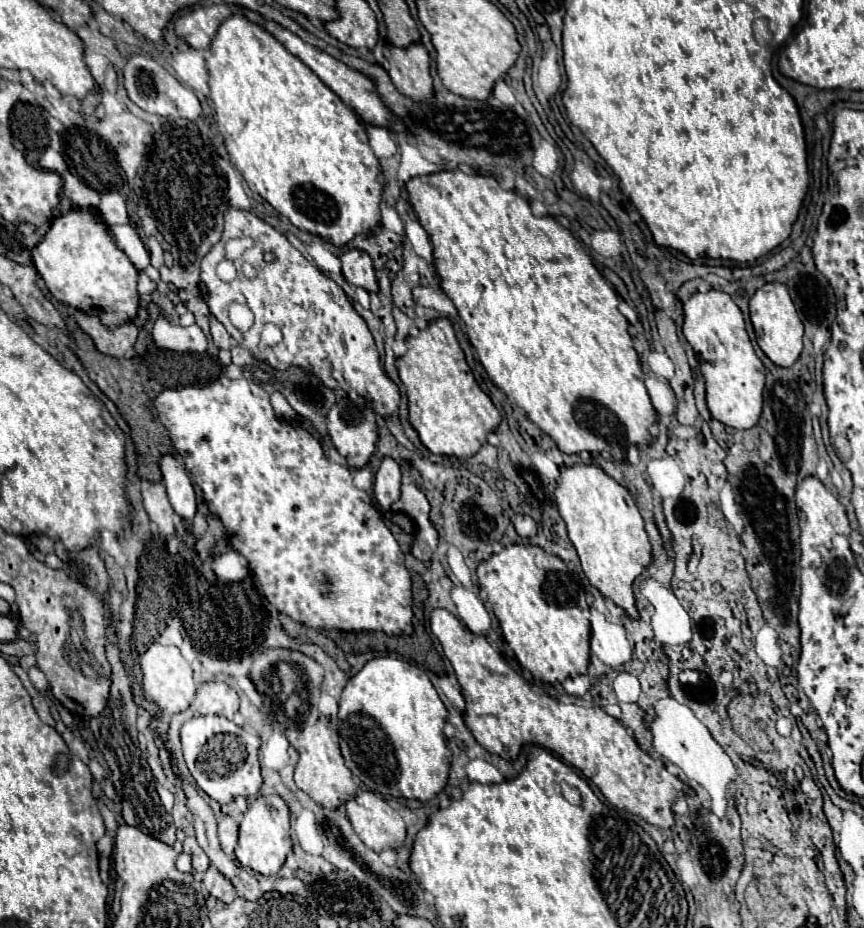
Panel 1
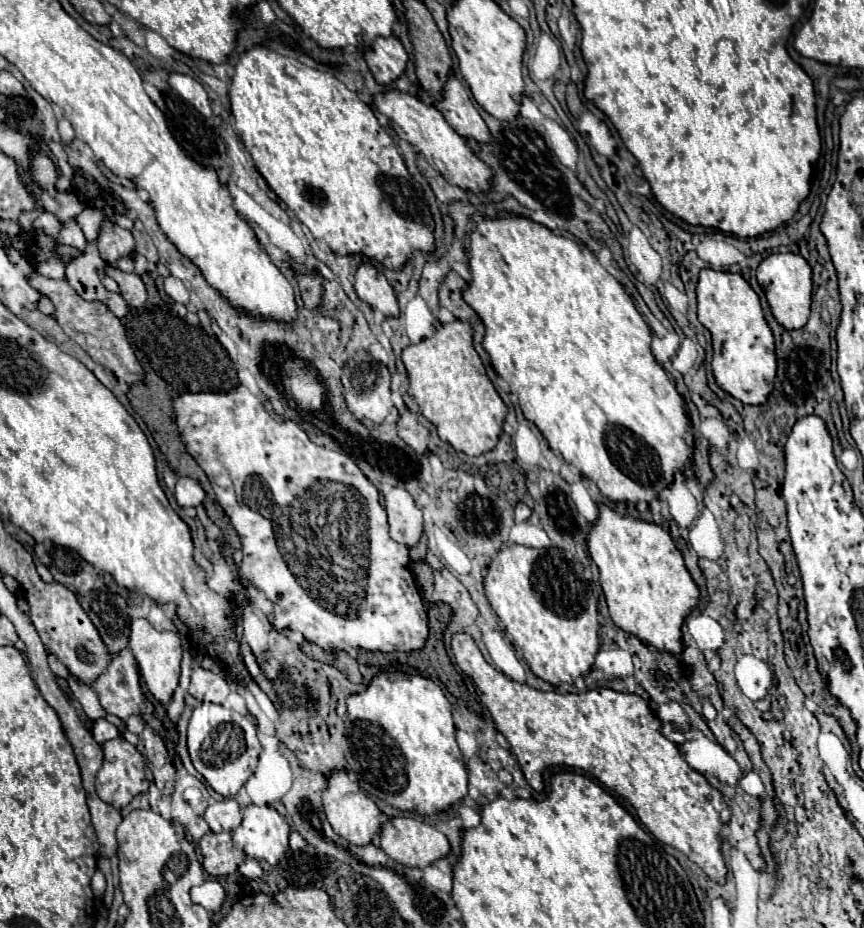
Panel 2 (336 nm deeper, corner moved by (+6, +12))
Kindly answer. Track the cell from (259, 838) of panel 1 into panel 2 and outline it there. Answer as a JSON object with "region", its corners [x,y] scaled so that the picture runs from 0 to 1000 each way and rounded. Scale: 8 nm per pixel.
{"region":[[[285,869],[280,888],[269,894],[269,905],[278,916],[296,927],[322,931],[333,916],[336,888],[313,869]]]}

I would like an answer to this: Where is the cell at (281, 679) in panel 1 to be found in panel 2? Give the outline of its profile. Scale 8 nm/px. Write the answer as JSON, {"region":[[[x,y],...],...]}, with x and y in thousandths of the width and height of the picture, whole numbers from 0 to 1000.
{"region":[[[387,830],[377,834],[377,851],[373,856],[375,873],[380,879],[380,886],[389,894],[391,901],[403,903],[407,909],[426,909],[433,905],[433,901],[440,894],[440,873],[438,869],[424,858],[412,843],[405,841],[400,830]]]}

